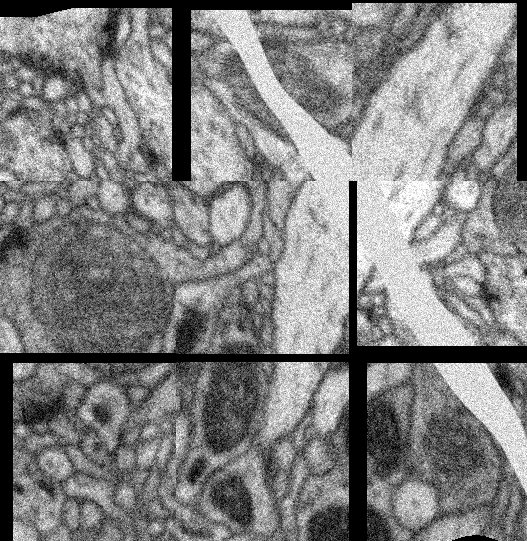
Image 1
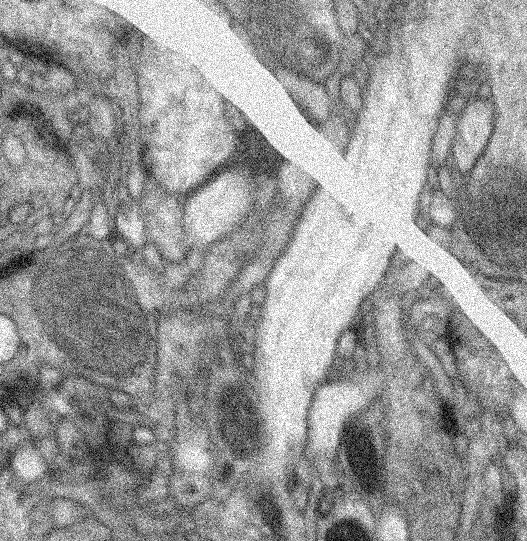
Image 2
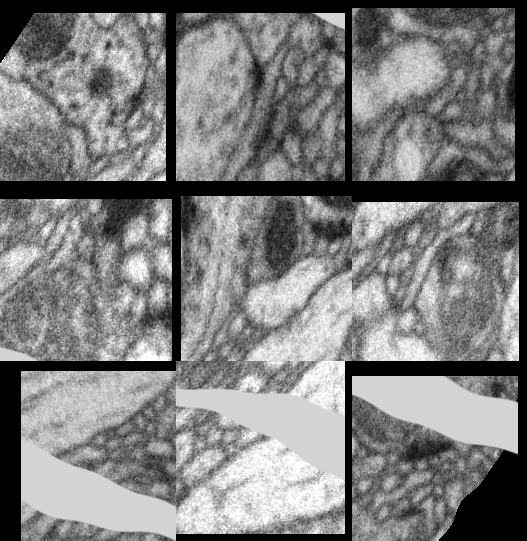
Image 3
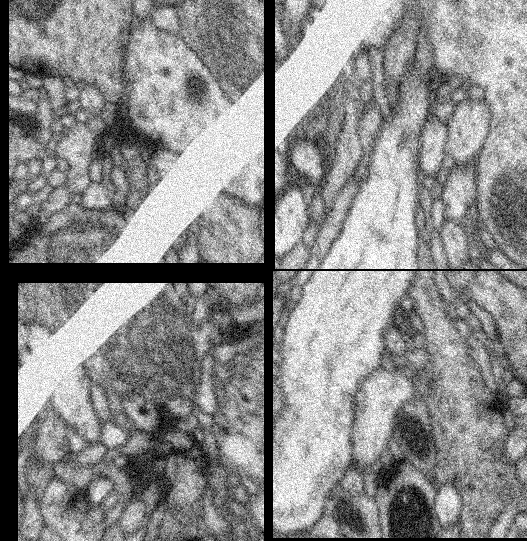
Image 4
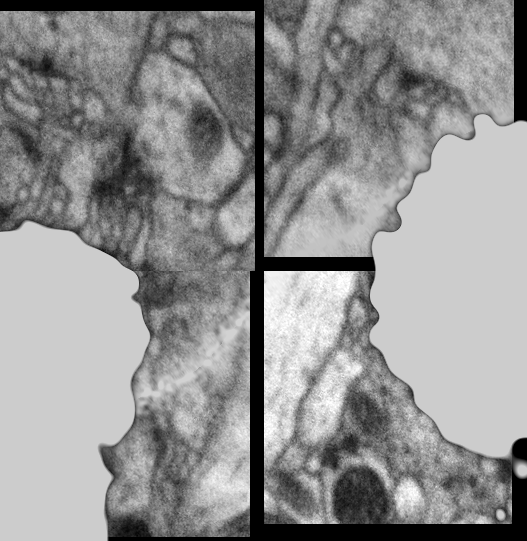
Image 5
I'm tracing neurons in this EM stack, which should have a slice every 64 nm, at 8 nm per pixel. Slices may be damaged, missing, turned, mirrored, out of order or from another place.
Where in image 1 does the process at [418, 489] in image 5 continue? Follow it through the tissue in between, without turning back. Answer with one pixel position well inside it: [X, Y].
[414, 502]

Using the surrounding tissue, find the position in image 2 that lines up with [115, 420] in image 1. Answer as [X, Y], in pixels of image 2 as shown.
[97, 418]

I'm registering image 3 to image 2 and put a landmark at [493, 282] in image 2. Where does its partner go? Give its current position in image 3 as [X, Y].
[87, 128]

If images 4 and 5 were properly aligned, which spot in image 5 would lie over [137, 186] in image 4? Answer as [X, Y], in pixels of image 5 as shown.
[130, 227]

